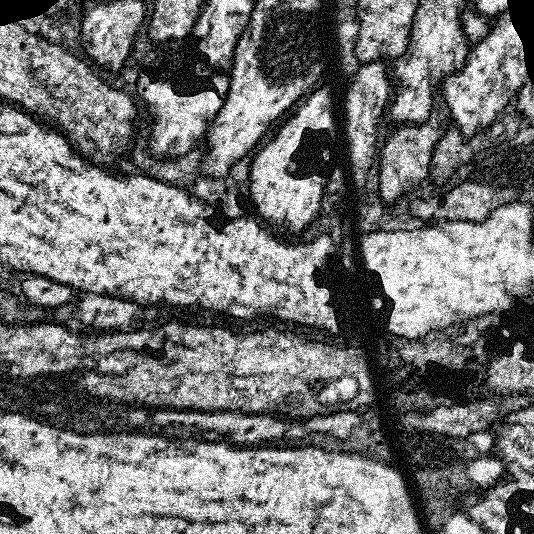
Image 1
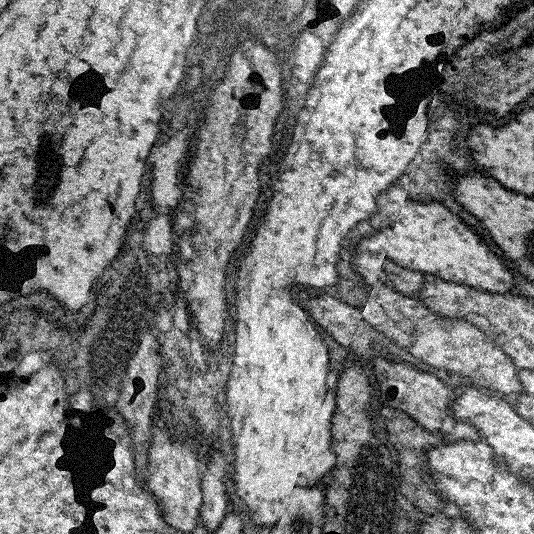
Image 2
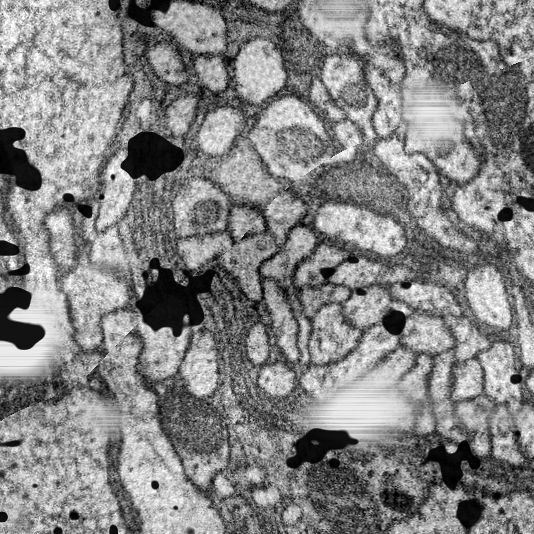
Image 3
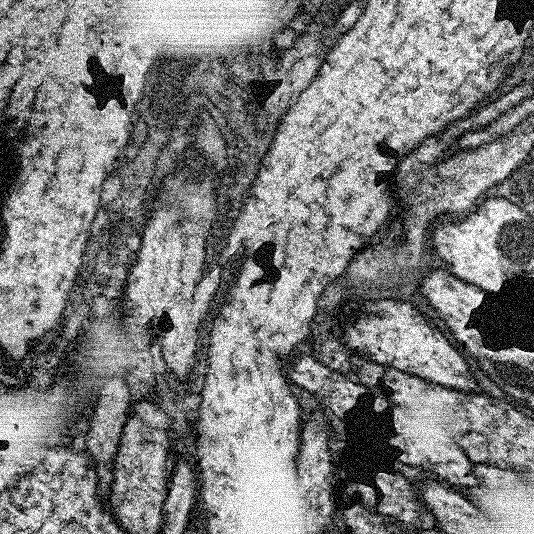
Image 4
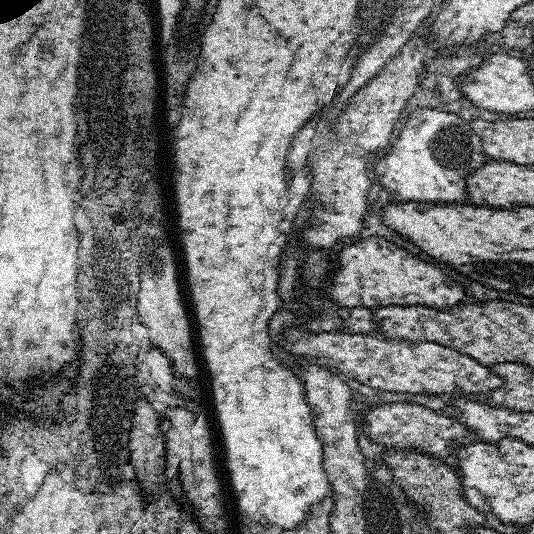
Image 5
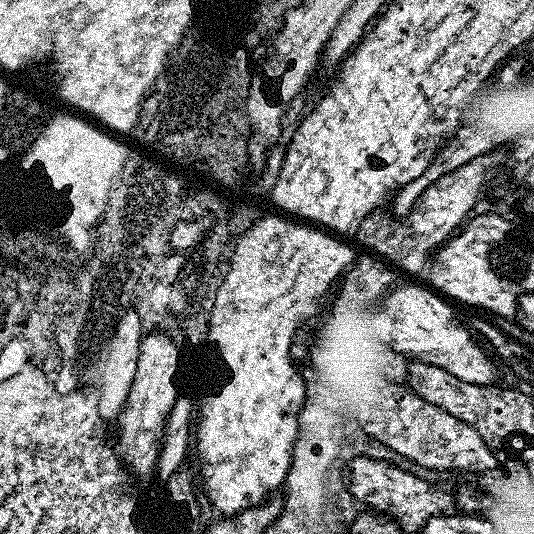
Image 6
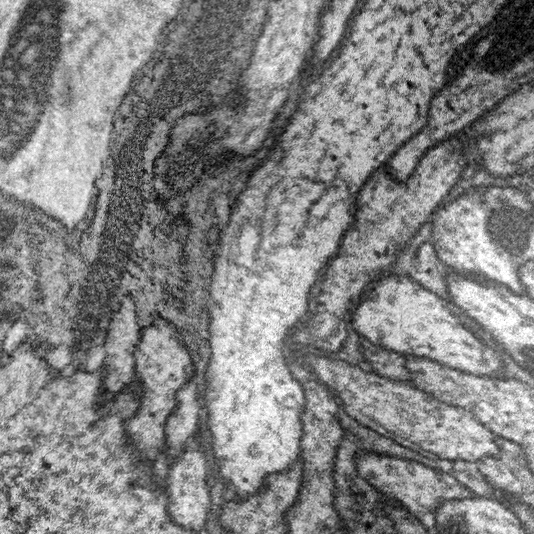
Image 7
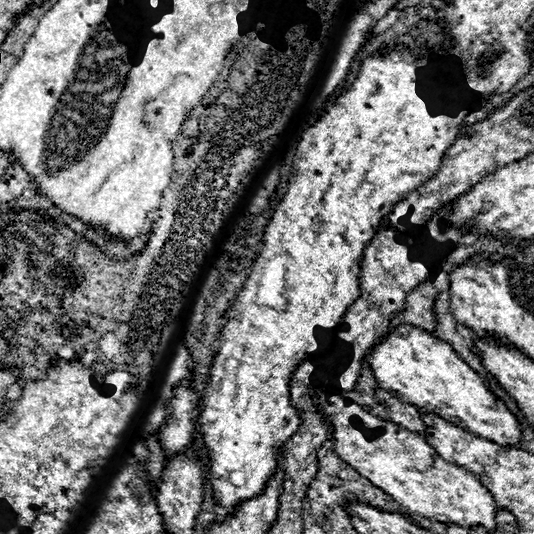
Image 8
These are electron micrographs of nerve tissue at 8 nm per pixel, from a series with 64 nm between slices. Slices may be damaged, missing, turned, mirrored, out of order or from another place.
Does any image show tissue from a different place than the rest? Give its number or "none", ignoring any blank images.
3

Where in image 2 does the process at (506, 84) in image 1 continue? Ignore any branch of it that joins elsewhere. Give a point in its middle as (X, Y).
(502, 509)

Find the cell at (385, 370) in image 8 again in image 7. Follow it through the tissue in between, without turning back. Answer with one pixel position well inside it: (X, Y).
(400, 315)

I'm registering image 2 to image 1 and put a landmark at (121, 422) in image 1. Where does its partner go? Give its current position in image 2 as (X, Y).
(201, 59)

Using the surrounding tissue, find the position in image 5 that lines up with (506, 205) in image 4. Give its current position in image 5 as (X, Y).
(427, 113)

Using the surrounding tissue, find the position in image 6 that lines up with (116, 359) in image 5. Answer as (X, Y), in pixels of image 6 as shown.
(124, 278)

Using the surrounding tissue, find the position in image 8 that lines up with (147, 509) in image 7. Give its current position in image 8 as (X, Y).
(134, 528)

